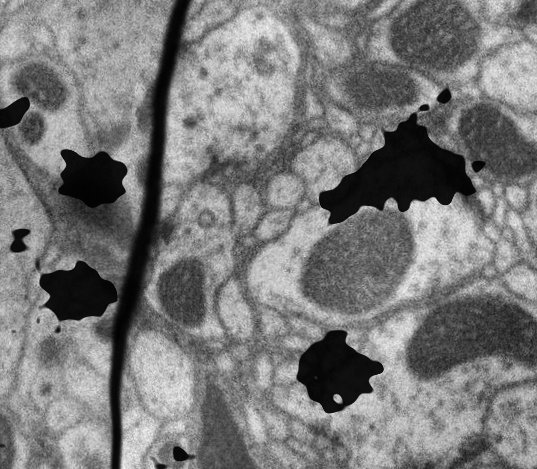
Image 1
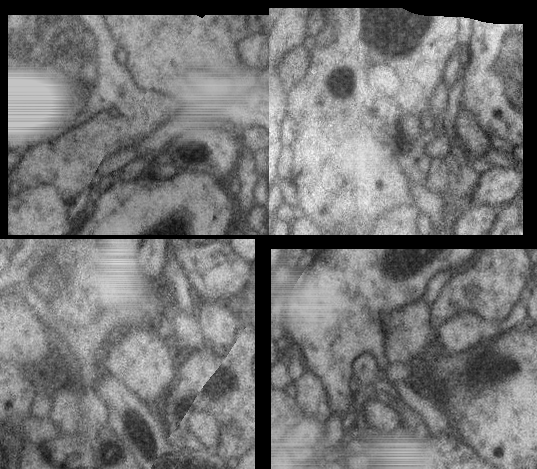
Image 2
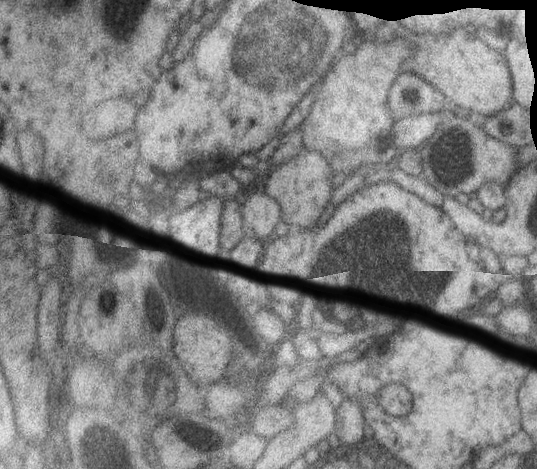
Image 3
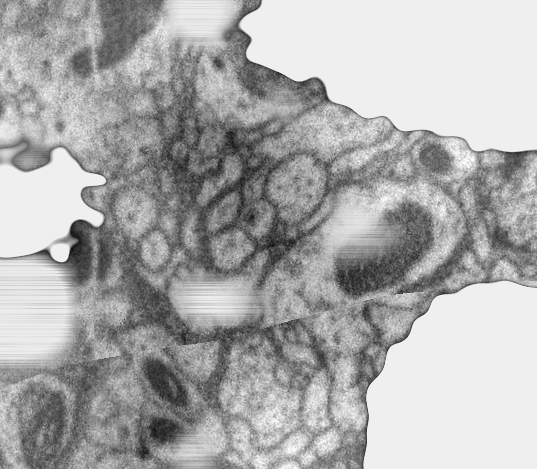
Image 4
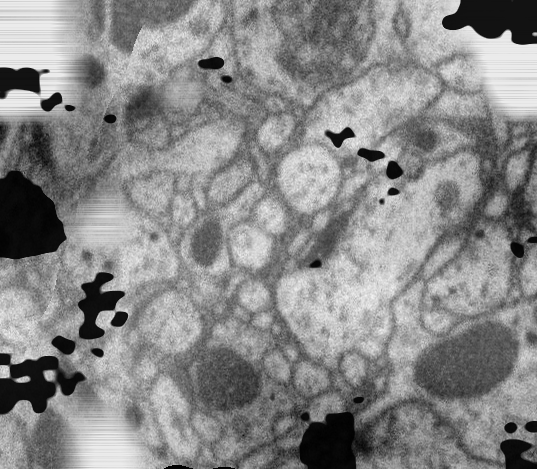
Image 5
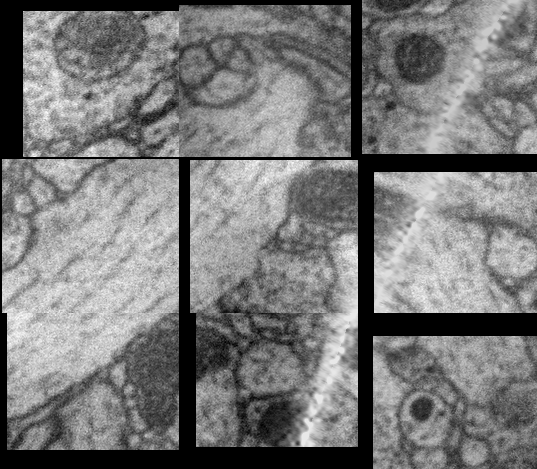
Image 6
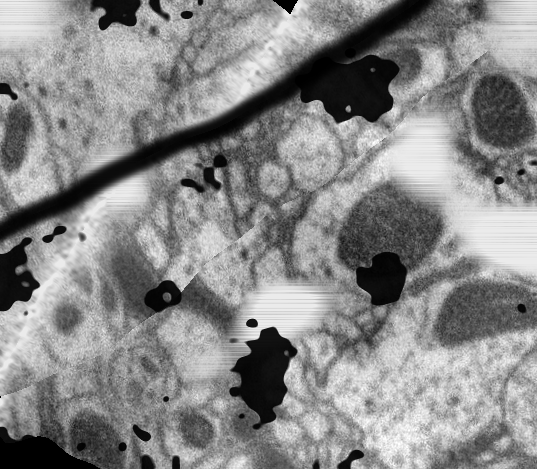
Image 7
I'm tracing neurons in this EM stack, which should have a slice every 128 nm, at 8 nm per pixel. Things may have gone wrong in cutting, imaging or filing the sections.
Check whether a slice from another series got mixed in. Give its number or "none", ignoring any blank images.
6

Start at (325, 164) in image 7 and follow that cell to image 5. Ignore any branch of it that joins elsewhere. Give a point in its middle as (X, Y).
(308, 176)

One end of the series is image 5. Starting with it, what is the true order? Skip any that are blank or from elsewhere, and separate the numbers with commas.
5, 2, 4, 3, 7, 1

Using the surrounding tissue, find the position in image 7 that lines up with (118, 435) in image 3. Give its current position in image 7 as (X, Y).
(108, 422)

